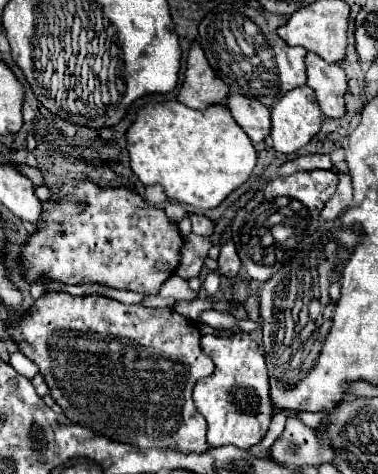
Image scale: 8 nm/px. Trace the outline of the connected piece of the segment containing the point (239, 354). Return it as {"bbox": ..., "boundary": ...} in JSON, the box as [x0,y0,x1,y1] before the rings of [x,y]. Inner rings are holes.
{"bbox":[193,331,273,451],"boundary":[[[243,331],[235,333],[233,337],[203,335],[201,349],[215,363],[213,375],[199,379],[193,389],[193,403],[209,427],[207,443],[209,447],[235,445],[247,451],[265,437],[273,417],[265,357],[253,337]]]}

